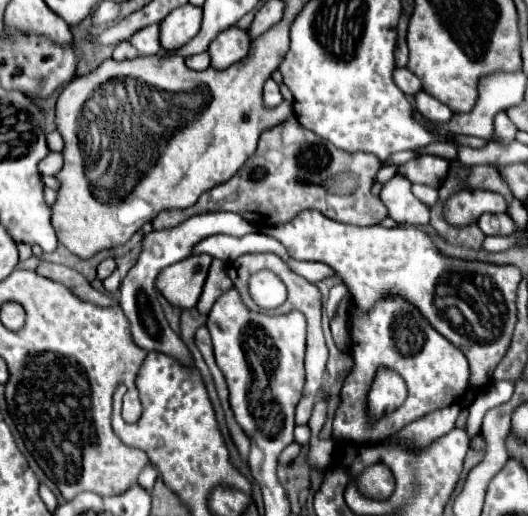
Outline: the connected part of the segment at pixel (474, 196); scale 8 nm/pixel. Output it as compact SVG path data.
M478 190L478 192L458 192L450 196L444 204L446 220L454 226L464 226L464 220L476 220L484 212L506 212L506 200L498 192Z

